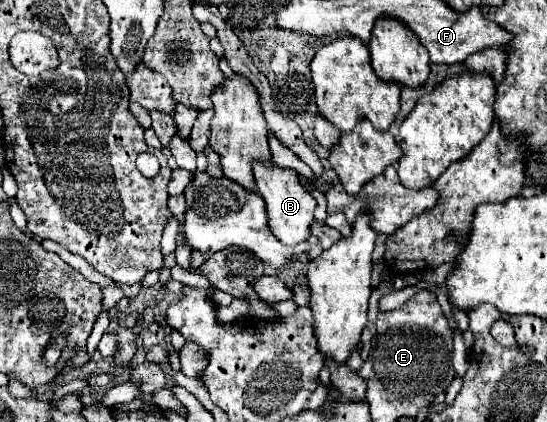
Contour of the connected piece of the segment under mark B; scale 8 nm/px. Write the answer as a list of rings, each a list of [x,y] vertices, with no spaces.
[[[254,160],[254,180],[256,180],[256,190],[266,202],[268,210],[268,222],[272,234],[282,242],[282,244],[298,244],[308,240],[310,236],[310,224],[314,220],[314,208],[316,200],[314,196],[302,186],[300,174],[292,168],[282,168],[278,164],[270,162],[260,162]]]

